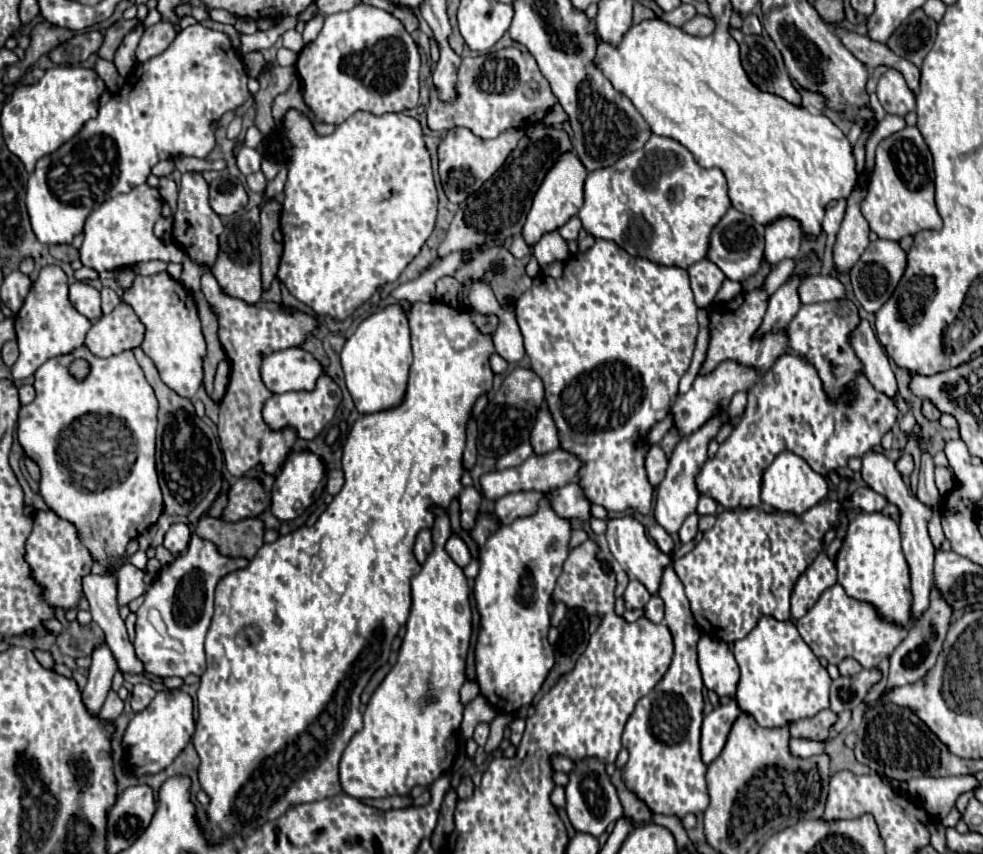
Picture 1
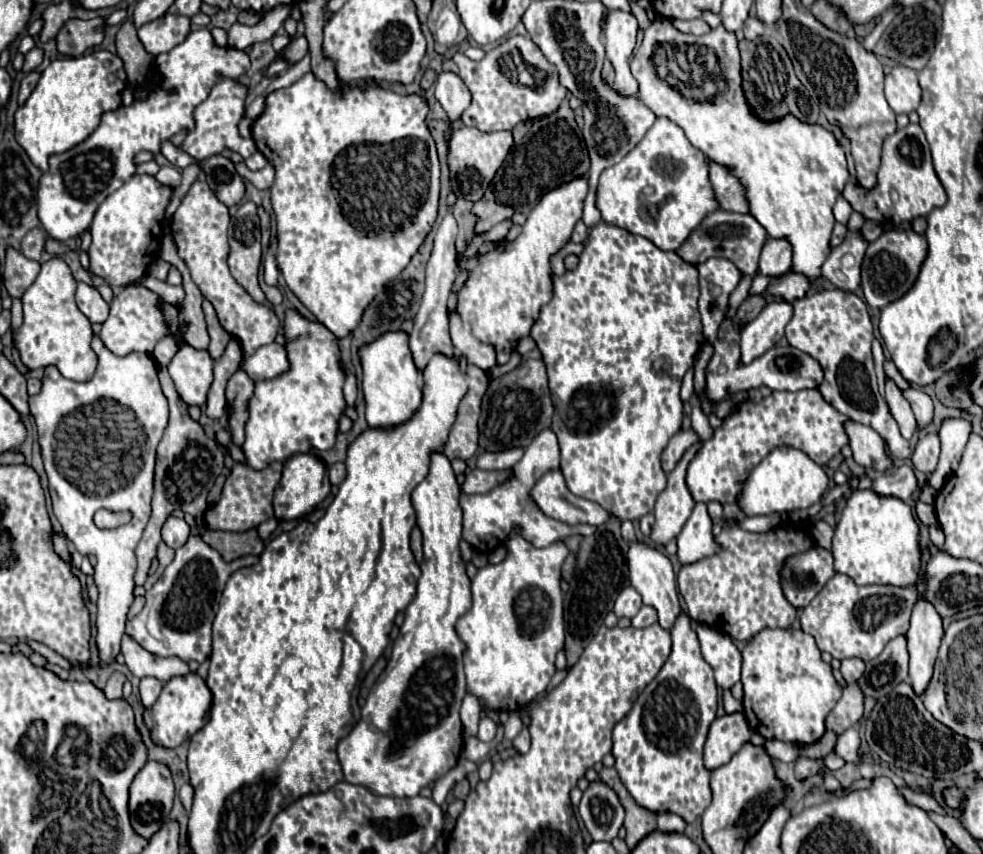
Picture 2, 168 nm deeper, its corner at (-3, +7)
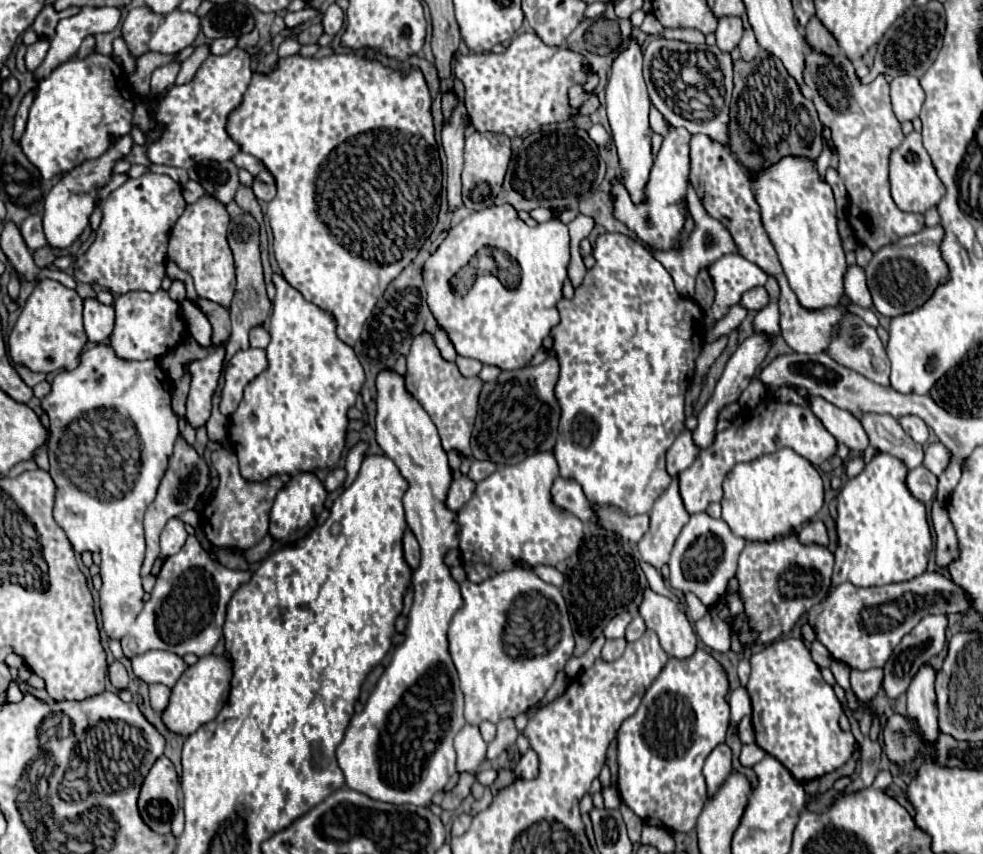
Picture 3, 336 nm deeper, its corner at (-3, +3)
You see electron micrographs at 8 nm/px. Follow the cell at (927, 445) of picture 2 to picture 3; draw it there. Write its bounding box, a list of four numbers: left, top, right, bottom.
[923,443,951,475]

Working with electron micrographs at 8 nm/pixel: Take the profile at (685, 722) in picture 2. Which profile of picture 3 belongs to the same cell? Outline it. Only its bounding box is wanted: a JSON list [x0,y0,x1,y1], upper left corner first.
[617,649,729,833]

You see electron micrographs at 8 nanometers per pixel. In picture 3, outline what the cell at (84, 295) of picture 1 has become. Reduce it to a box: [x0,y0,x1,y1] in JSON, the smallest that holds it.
[83,299,115,343]

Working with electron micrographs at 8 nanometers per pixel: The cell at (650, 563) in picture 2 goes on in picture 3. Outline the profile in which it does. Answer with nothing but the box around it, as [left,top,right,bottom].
[639,589,697,661]

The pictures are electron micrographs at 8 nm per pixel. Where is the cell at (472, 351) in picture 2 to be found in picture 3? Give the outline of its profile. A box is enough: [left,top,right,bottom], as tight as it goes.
[457,357,481,377]

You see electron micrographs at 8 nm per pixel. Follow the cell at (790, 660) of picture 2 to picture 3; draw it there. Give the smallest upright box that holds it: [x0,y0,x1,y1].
[747,639,855,781]

